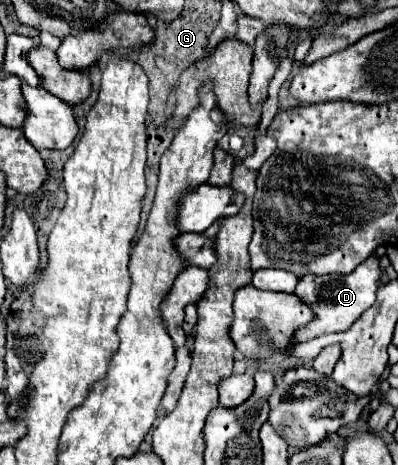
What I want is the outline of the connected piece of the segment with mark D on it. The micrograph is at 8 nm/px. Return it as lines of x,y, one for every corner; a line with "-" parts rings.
369,256
351,274
327,274
327,276
311,276
309,274
309,276
303,276
295,288
295,296
311,308
313,320
309,324
297,328
291,336
291,340
295,344
307,342
317,336
323,336
329,332
343,332
345,328
349,328
367,308
373,306
375,292
379,288
379,278
381,278
381,270
379,270
377,256

